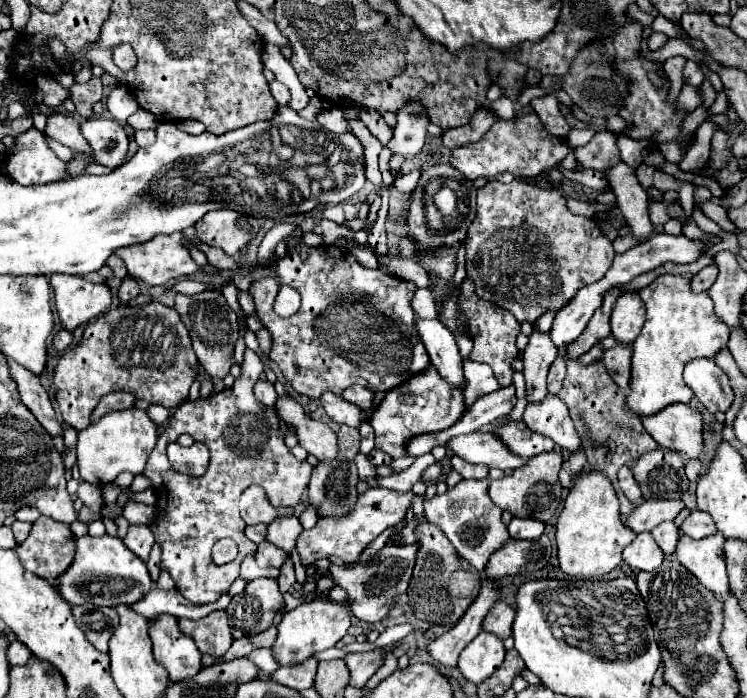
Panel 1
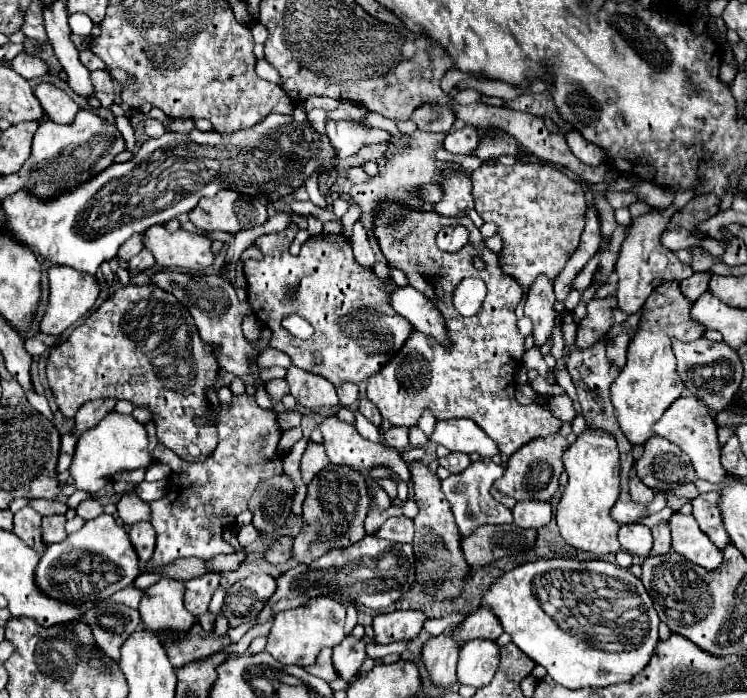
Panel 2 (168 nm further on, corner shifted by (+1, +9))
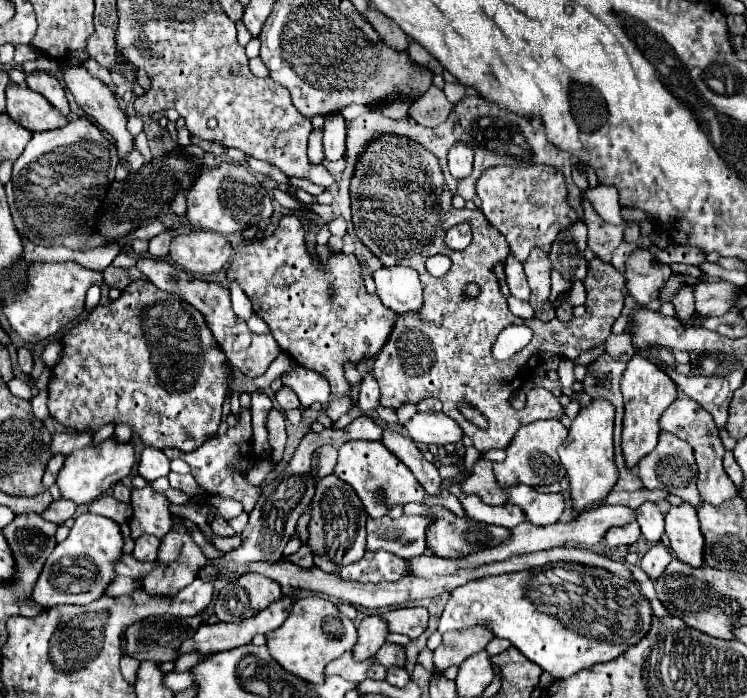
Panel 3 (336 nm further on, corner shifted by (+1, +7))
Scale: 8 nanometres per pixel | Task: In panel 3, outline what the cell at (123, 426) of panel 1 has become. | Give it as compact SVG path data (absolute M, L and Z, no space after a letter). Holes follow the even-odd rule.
M114 436L100 442L98 446L86 446L82 450L74 450L70 456L66 456L66 462L58 474L58 488L62 492L64 500L72 500L78 506L90 504L102 494L106 494L116 482L126 478L136 462L136 452L132 442L120 442Z

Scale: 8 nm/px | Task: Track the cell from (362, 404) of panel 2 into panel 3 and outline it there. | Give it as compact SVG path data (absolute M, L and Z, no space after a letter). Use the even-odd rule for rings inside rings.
M366 374L366 378L362 380L360 386L360 396L358 396L358 408L368 414L372 410L376 410L380 406L380 398L378 398L378 384L372 378L372 374Z

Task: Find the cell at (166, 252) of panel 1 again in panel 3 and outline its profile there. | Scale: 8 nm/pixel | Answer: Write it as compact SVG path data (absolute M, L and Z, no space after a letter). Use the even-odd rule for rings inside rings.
M192 230L170 242L170 260L192 274L214 274L230 258L230 244L218 232Z

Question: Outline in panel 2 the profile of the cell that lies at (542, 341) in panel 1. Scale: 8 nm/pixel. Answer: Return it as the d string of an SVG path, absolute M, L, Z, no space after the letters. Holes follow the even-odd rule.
M536 278L526 294L526 316L534 322L534 338L536 346L542 346L546 338L552 334L552 326L556 320L554 312L554 290L550 278Z

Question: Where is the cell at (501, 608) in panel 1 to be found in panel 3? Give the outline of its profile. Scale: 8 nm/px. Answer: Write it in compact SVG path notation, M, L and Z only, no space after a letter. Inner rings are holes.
M472 626L472 628L462 628L442 634L442 644L434 650L434 666L438 670L434 674L440 674L448 666L460 666L468 656L472 656L478 650L484 650L490 640L492 640L492 630L488 626Z

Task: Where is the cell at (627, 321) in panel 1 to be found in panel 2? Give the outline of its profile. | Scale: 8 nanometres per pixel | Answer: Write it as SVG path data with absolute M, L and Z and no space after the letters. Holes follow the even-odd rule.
M670 208L666 210L652 210L648 214L644 214L642 218L636 218L632 228L628 230L628 236L626 240L622 242L622 250L620 250L620 258L616 262L616 274L618 274L618 290L616 290L616 296L618 296L618 306L628 312L628 314L634 314L638 312L646 298L664 282L668 280L684 280L684 278L690 278L694 272L692 272L692 266L680 262L674 252L670 252L668 248L664 248L660 244L660 234L666 230L666 224L670 220L674 212L670 212ZM656 254L656 262L652 262L652 256Z

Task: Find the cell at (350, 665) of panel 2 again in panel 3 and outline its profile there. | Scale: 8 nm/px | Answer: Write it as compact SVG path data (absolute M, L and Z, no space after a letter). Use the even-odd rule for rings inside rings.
M366 616L358 626L358 640L352 648L352 656L356 662L364 662L372 658L380 646L386 642L386 622L380 616Z

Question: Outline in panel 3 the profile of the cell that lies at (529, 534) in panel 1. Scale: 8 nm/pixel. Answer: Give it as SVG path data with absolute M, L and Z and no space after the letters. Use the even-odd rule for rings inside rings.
M520 484L518 488L508 488L510 494L508 502L522 508L526 520L536 526L548 526L558 522L564 510L564 496L562 494L542 494L530 486Z

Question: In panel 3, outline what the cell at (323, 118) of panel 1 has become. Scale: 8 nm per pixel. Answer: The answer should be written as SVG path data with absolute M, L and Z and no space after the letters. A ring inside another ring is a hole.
M338 112L324 118L324 156L328 160L340 160L346 154L346 124Z

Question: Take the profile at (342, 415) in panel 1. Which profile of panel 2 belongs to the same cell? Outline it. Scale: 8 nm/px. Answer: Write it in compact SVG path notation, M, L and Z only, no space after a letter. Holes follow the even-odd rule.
M290 366L286 380L290 384L290 394L298 400L298 404L302 404L306 408L338 406L338 394L336 394L334 386L322 376L296 368L296 366Z

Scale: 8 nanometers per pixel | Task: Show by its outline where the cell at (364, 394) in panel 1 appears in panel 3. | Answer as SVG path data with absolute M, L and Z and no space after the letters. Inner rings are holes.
M342 396L342 398L334 398L330 404L328 404L328 410L326 414L332 418L332 420L338 420L342 414L346 414L352 406L352 400L348 396Z

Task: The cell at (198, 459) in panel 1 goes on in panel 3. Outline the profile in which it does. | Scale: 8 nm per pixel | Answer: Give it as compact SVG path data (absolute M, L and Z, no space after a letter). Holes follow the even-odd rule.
M136 280L124 288L124 292L120 294L118 300L114 300L106 306L96 306L88 314L86 320L82 320L80 324L76 324L74 328L64 332L64 336L62 336L62 358L52 368L52 378L48 384L48 410L50 410L52 418L56 418L62 426L74 428L78 432L82 432L86 428L98 430L106 422L116 422L116 424L128 422L132 426L132 430L152 448L158 448L158 450L178 448L182 452L194 452L206 440L210 440L210 436L216 436L216 432L218 432L218 424L222 418L222 404L224 404L226 390L228 390L228 380L230 380L230 374L228 374L226 356L220 352L220 348L218 348L212 332L208 330L202 314L194 306L184 302L182 298L154 288L154 284L150 284L148 280Z

